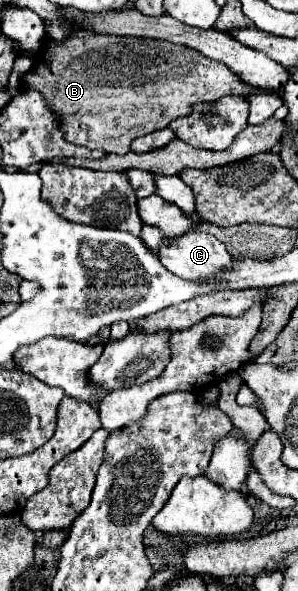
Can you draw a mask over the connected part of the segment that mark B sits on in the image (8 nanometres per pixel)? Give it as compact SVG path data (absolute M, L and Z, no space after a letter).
M75 32L63 44L49 44L43 52L43 58L37 60L35 68L21 76L21 82L27 90L37 90L45 96L49 106L59 112L65 138L77 146L87 146L89 150L101 148L115 154L127 154L131 140L145 136L149 132L167 128L169 122L189 116L195 104L211 104L223 96L251 96L269 92L263 88L247 86L241 78L223 62L215 62L199 50L187 48L183 44L171 44L165 40L153 38L127 38L127 36L107 36L95 32Z

